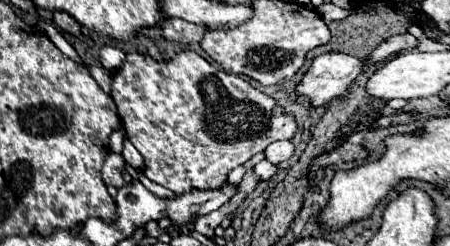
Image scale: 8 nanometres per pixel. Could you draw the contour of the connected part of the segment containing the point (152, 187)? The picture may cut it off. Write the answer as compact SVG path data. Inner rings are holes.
M137 169L138 173L138 179L141 181L141 183L152 193L155 195L161 197L161 198L173 198L176 196L176 194L164 187L162 187L159 184L153 183L147 177L145 177L143 171L141 169Z

